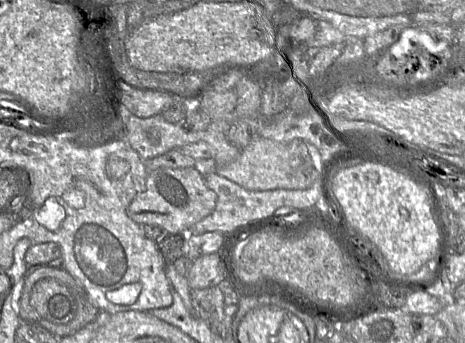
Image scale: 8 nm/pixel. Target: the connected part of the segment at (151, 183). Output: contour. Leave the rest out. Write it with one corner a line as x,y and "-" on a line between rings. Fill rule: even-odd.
194,167
147,169
145,190
127,208
128,216
139,225
154,225
170,234
187,234
190,228
211,214
217,196

